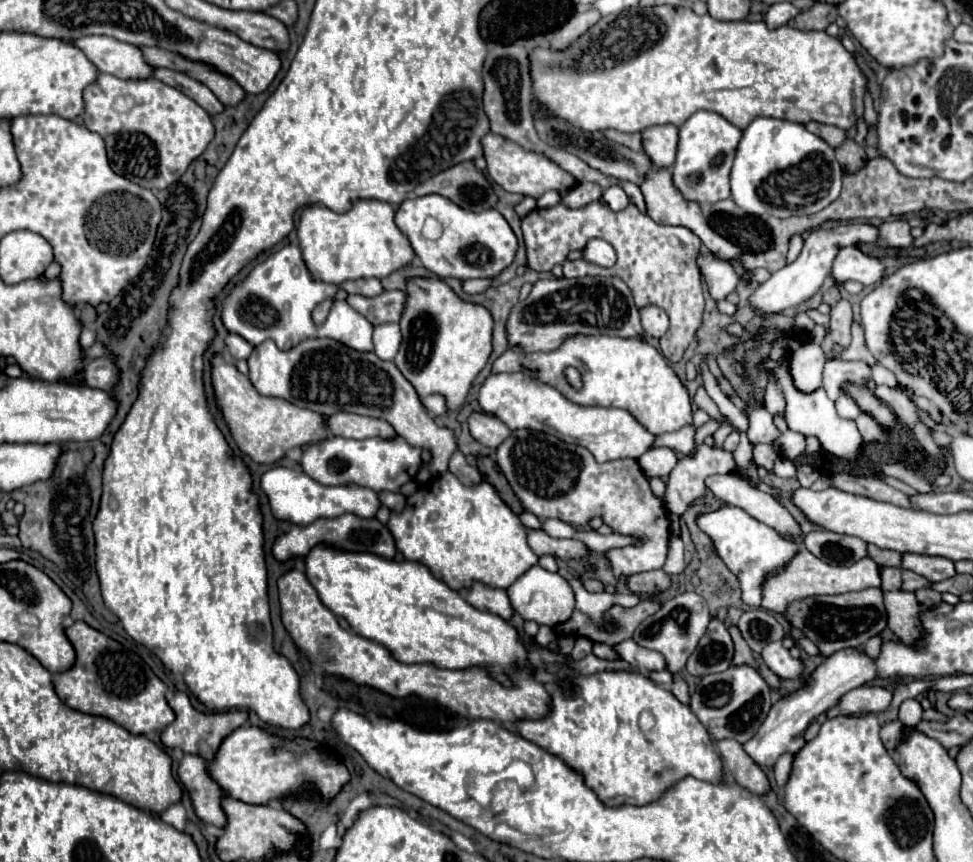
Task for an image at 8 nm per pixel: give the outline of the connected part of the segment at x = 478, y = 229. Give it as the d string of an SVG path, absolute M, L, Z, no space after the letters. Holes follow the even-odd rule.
M429 194L415 200L405 200L397 210L395 224L409 238L421 264L439 278L495 278L515 260L517 238L507 220L495 208L475 214L473 210L455 206L439 194ZM427 218L435 218L441 224L441 236L437 240L423 236L423 224Z

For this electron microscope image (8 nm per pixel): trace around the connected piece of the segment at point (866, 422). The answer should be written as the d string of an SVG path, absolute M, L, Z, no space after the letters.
M867 412L859 414L857 426L865 442L887 442L889 440L887 430L883 430L883 426L879 426L879 422L875 422L875 418L871 418L871 414Z

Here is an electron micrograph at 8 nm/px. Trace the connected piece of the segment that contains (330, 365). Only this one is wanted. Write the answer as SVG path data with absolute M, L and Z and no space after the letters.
M329 338L303 340L297 348L287 352L279 350L273 340L265 340L253 348L247 362L249 380L261 396L283 398L299 408L307 408L323 416L347 410L361 416L383 418L403 440L411 442L411 446L431 452L431 460L427 464L431 476L439 476L449 470L449 458L457 450L455 432L435 424L415 388L403 378L393 362L379 360L373 352L351 350Z

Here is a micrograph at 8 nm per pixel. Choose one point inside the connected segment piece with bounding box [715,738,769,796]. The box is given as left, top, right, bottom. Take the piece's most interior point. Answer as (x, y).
(740, 768)

